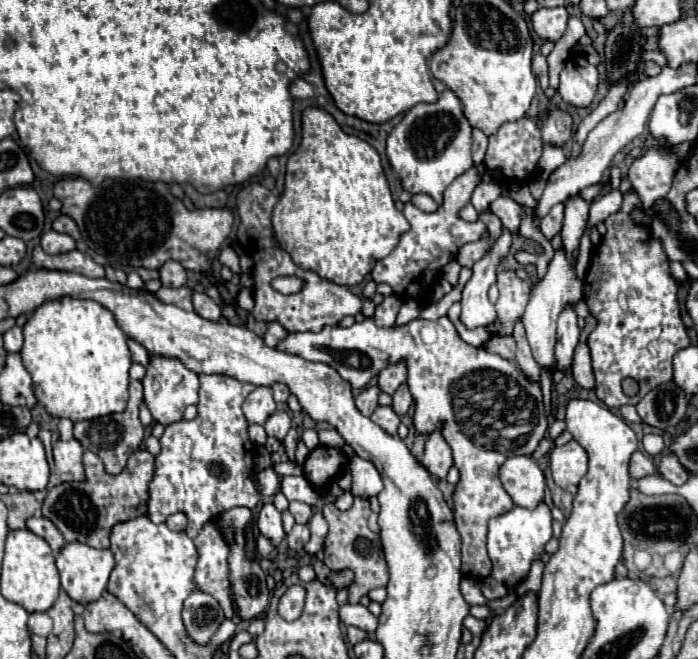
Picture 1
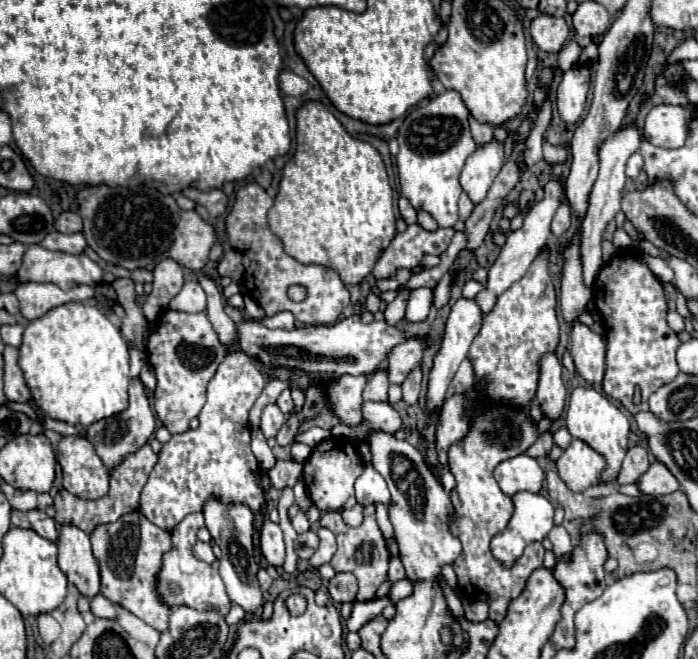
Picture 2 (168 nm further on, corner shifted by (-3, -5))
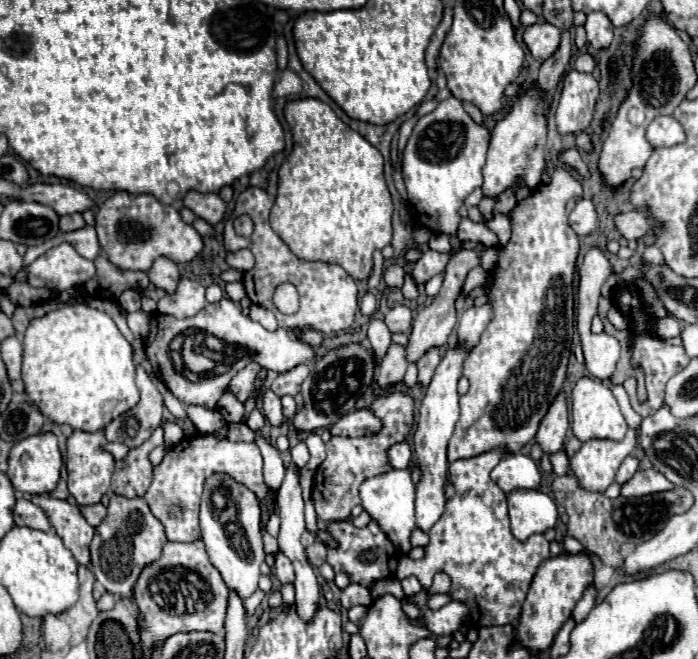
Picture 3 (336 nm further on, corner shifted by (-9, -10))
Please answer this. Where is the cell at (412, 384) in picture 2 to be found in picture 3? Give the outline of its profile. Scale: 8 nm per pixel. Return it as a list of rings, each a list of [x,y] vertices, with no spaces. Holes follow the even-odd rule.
[[[440,349],[428,351],[428,353],[418,361],[418,383],[420,383],[420,385],[424,385],[424,387],[430,385],[438,363],[440,363]]]

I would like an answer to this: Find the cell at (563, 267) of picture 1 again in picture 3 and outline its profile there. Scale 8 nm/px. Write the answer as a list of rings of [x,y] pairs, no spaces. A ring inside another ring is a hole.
[[[560,391],[540,423],[536,441],[540,443],[544,453],[552,455],[562,449],[566,431],[568,431],[568,405],[566,405],[566,393]]]

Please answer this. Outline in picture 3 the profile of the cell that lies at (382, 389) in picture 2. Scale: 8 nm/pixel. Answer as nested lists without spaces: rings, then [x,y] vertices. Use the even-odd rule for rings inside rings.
[[[390,345],[388,353],[384,355],[378,371],[376,371],[376,383],[380,389],[388,389],[390,385],[396,385],[404,379],[406,373],[406,351],[400,345]]]

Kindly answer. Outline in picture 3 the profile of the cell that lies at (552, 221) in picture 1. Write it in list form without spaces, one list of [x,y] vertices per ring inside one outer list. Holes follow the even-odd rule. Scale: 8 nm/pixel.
[[[582,199],[574,211],[570,213],[570,219],[568,219],[570,227],[582,237],[582,235],[588,235],[596,229],[596,211],[594,211],[594,205],[586,199]]]

